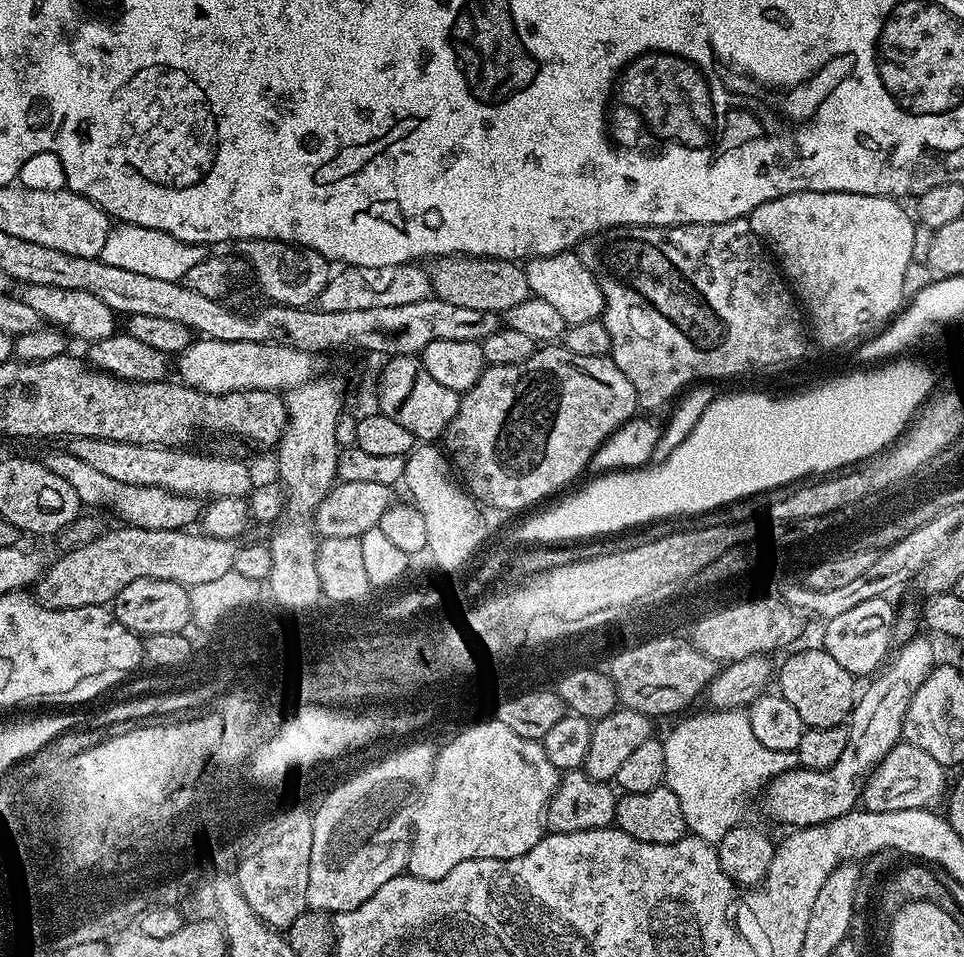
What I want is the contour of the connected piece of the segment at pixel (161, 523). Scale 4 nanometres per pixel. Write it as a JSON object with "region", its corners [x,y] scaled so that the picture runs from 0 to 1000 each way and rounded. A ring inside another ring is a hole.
{"region":[[[73,470],[50,472],[47,476],[44,476],[44,484],[55,495],[60,495],[60,499],[65,499],[76,510],[77,516],[81,516],[84,528],[96,527],[100,531],[113,531],[124,542],[121,544],[138,552],[150,552],[151,554],[180,554],[185,552],[191,554],[202,549],[210,538],[210,527],[204,519],[190,518],[184,514],[173,514],[171,510],[165,510],[164,508],[145,508],[143,506],[132,506],[131,504],[118,504],[118,499],[110,499],[110,495],[98,491],[98,487],[89,487],[89,483],[82,481]]]}

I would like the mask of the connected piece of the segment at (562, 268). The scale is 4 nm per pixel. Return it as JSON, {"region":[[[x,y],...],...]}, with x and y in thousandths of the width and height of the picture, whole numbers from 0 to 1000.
{"region":[[[596,262],[580,263],[574,268],[555,268],[543,277],[549,306],[553,310],[571,316],[583,328],[588,340],[621,334],[627,329],[624,303],[614,283]]]}

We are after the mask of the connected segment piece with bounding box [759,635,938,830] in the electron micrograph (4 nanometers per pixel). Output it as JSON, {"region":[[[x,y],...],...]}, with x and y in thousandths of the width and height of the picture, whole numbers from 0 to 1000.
{"region":[[[953,665],[938,671],[934,678],[930,676],[924,689],[899,712],[900,720],[891,724],[884,737],[884,747],[878,753],[878,784],[873,784],[865,800],[852,807],[827,800],[807,809],[793,820],[787,836],[799,856],[818,861],[816,864],[825,867],[873,855],[873,851],[889,843],[897,815],[911,800],[911,796],[923,788],[927,778],[935,776],[944,729],[972,693],[971,681],[962,669],[964,666]]]}

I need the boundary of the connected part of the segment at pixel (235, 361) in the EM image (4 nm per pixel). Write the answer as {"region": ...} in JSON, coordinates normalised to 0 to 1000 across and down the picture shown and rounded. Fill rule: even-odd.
{"region":[[[205,353],[185,373],[186,396],[197,405],[204,405],[218,412],[251,408],[290,410],[308,405],[325,396],[329,392],[328,376],[329,373],[325,369],[305,366],[296,359],[230,357]]]}

